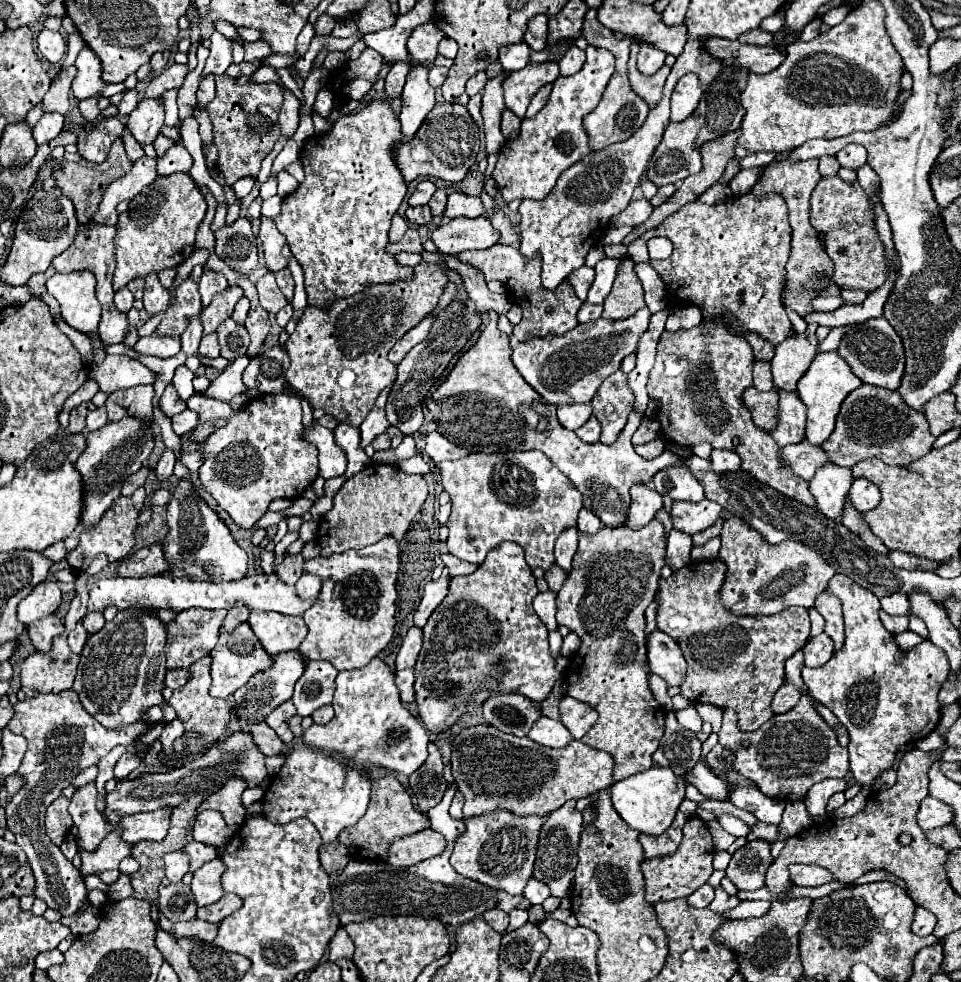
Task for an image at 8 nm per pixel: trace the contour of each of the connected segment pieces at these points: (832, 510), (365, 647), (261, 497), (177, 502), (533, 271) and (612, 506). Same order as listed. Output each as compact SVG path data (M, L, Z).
M825 465L811 479L811 495L815 497L815 509L833 521L841 521L845 495L853 483L851 469L839 465Z
M383 537L379 543L371 547L363 547L357 551L335 553L331 557L315 557L305 561L305 573L319 575L323 579L323 589L317 597L317 603L303 615L309 633L303 639L299 651L307 659L321 659L335 665L337 671L361 669L373 657L377 657L393 637L395 627L395 599L397 599L397 573L399 573L399 545L393 537Z
M195 391L189 401L187 407L197 411L201 415L199 423L207 423L207 421L215 421L215 419L229 419L229 423L221 429L217 429L213 435L209 435L209 439L205 443L191 443L189 437L181 437L181 449L183 453L195 451L195 449L203 449L203 457L205 463L199 469L199 477L201 483L205 485L205 489L219 501L219 505L233 517L233 521L241 527L241 529L253 529L255 523L267 513L267 507L273 499L277 497L285 497L285 499L297 499L319 475L319 465L317 465L317 449L315 445L311 447L311 443L301 439L301 399L295 395L261 395L253 401L249 401L249 405L239 413L233 415L233 409L229 407L227 401L219 401L219 399L209 399L203 393Z
M185 477L179 481L179 485L173 489L171 501L167 503L167 525L169 533L165 535L161 547L163 555L167 557L169 563L169 573L175 577L207 577L211 579L211 573L205 571L205 567L220 567L223 581L233 581L233 579L243 579L247 573L247 553L235 543L231 531L223 523L223 519L197 495L191 477Z
M493 245L487 251L463 251L457 255L463 263L469 263L483 271L485 281L497 279L505 283L509 295L513 297L513 303L517 303L523 309L523 319L519 325L515 325L513 335L517 341L525 341L529 335L563 335L565 331L577 327L577 311L581 307L579 297L575 295L569 281L563 281L557 289L549 291L541 285L541 257L527 259L521 255L519 249L509 245Z
M493 311L491 321L475 347L463 353L447 379L427 401L433 421L437 423L437 431L469 453L507 453L529 449L545 453L581 491L585 509L591 509L609 527L621 525L629 505L629 487L639 481L649 482L659 469L677 463L677 457L663 451L657 459L647 461L635 453L631 435L643 419L635 409L629 413L629 421L613 445L585 443L573 431L563 429L557 421L557 407L547 405L539 395L535 395L535 389L523 381L511 363L511 341L509 335L497 329L497 317L499 315Z

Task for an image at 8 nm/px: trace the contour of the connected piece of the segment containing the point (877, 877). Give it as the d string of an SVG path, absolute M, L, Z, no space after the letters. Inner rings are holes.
M871 871L859 877L859 881L853 881L853 885L863 885L863 883L873 883L873 881L891 881L891 883L899 883L903 889L907 889L907 883L887 871Z

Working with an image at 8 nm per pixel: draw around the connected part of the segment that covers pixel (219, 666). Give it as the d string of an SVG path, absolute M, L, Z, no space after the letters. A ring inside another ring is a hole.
M241 623L239 629L235 629L231 633L221 633L219 643L217 643L217 647L213 647L209 657L211 657L211 677L213 677L209 695L221 697L221 699L227 699L229 695L233 695L241 685L245 685L245 681L249 681L249 677L253 677L255 673L259 673L271 665L271 657L259 645L259 639L251 631L249 623Z

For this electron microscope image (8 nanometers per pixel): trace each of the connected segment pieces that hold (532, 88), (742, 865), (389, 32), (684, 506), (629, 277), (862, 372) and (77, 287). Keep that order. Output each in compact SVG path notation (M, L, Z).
M545 61L537 65L527 65L521 71L511 71L503 83L505 105L515 115L525 117L525 111L533 95L547 83L553 83L559 77L557 61Z
M749 841L745 847L737 849L727 867L727 877L737 885L737 889L755 891L765 887L767 863L771 865L771 841Z
M435 1L433 3L425 3L425 5L415 5L409 13L399 15L393 27L377 31L377 33L371 33L371 35L365 35L363 41L371 49L381 53L385 63L393 65L395 61L401 61L403 57L409 57L409 53L407 53L409 35L417 25L431 21L433 9L435 9Z
M703 499L699 503L687 503L687 501L675 501L671 505L671 519L673 519L673 527L679 531L685 531L689 535L695 535L707 527L711 527L721 515L723 515L723 507L715 501Z
M623 257L623 265L619 267L615 285L611 293L605 299L605 311L603 317L609 321L619 321L631 317L635 311L645 307L643 301L643 285L637 279L633 271L633 261L629 257Z
M885 317L869 319L861 325L853 325L853 329L843 337L837 351L851 365L853 373L863 383L885 387L891 391L899 389L901 377L905 373L905 353L903 353L901 337L895 333L895 329L889 325L889 321Z
M77 271L47 279L47 293L51 293L61 305L61 317L67 325L81 333L97 331L101 305L95 297L95 275L89 271Z

